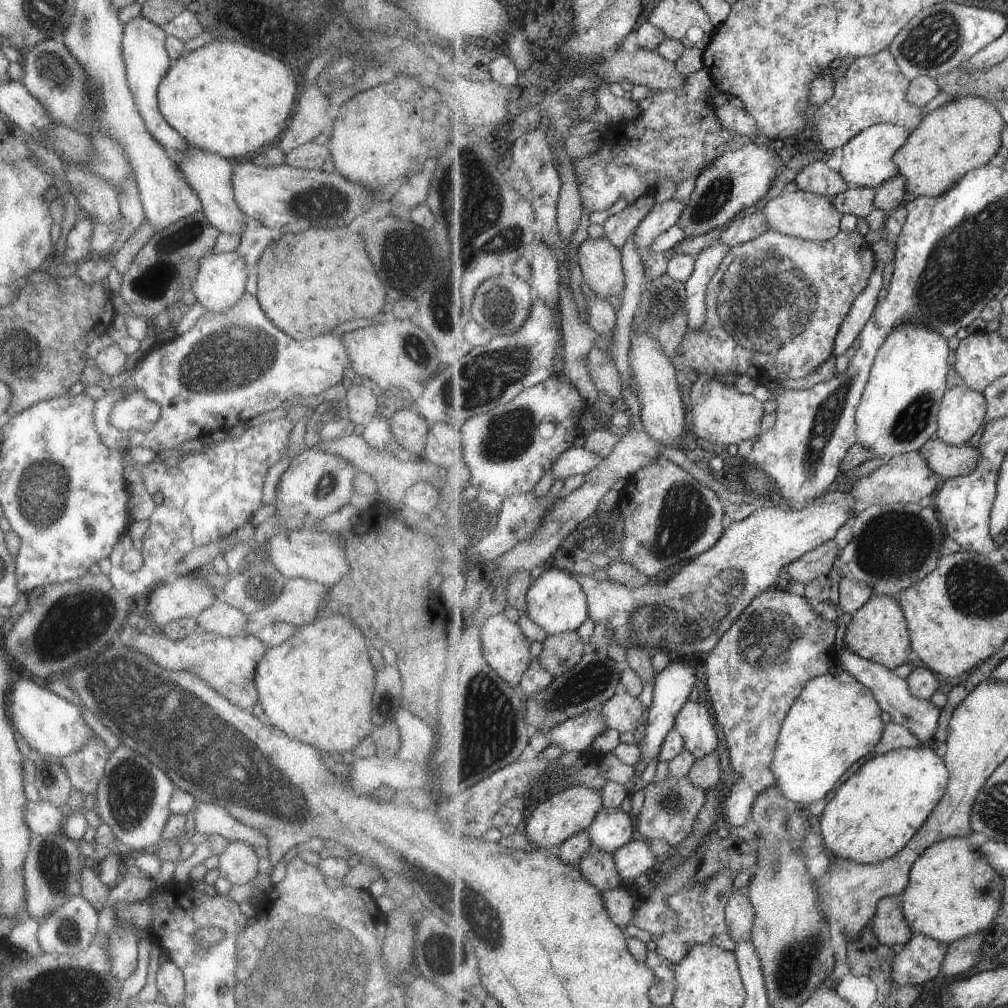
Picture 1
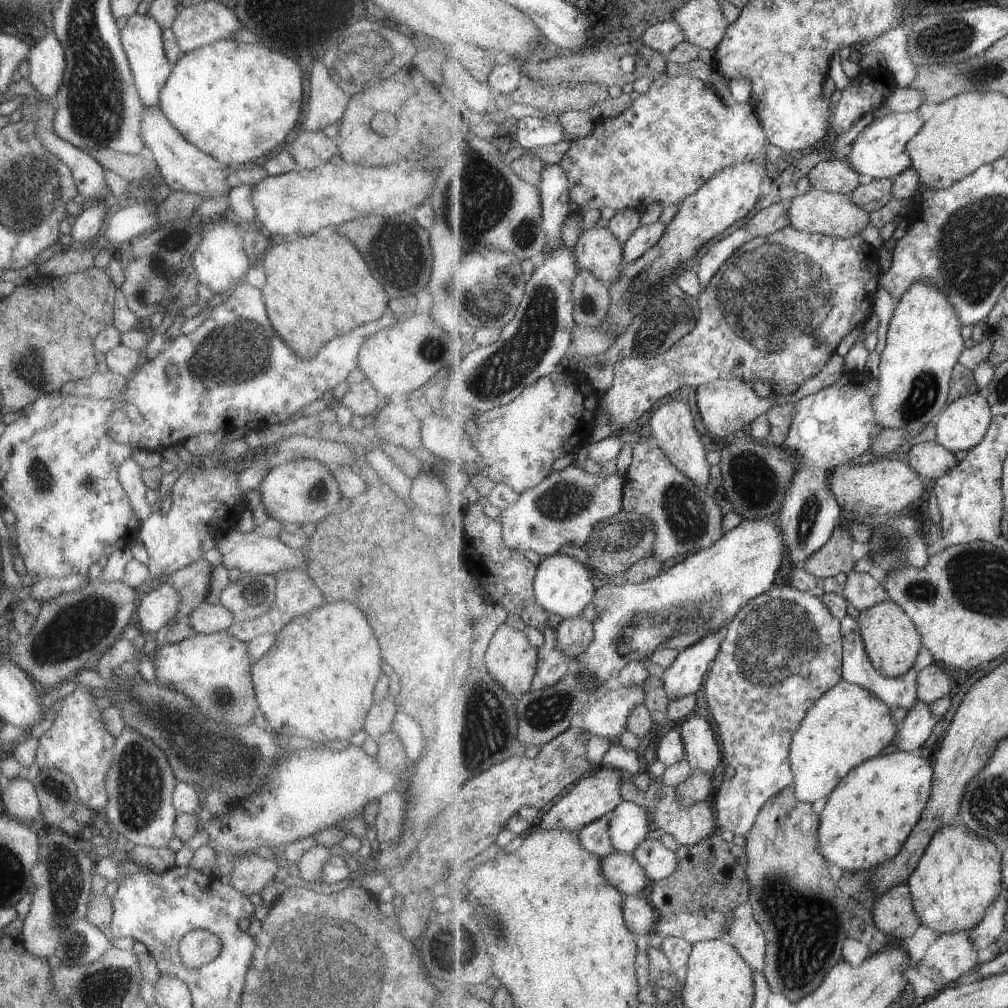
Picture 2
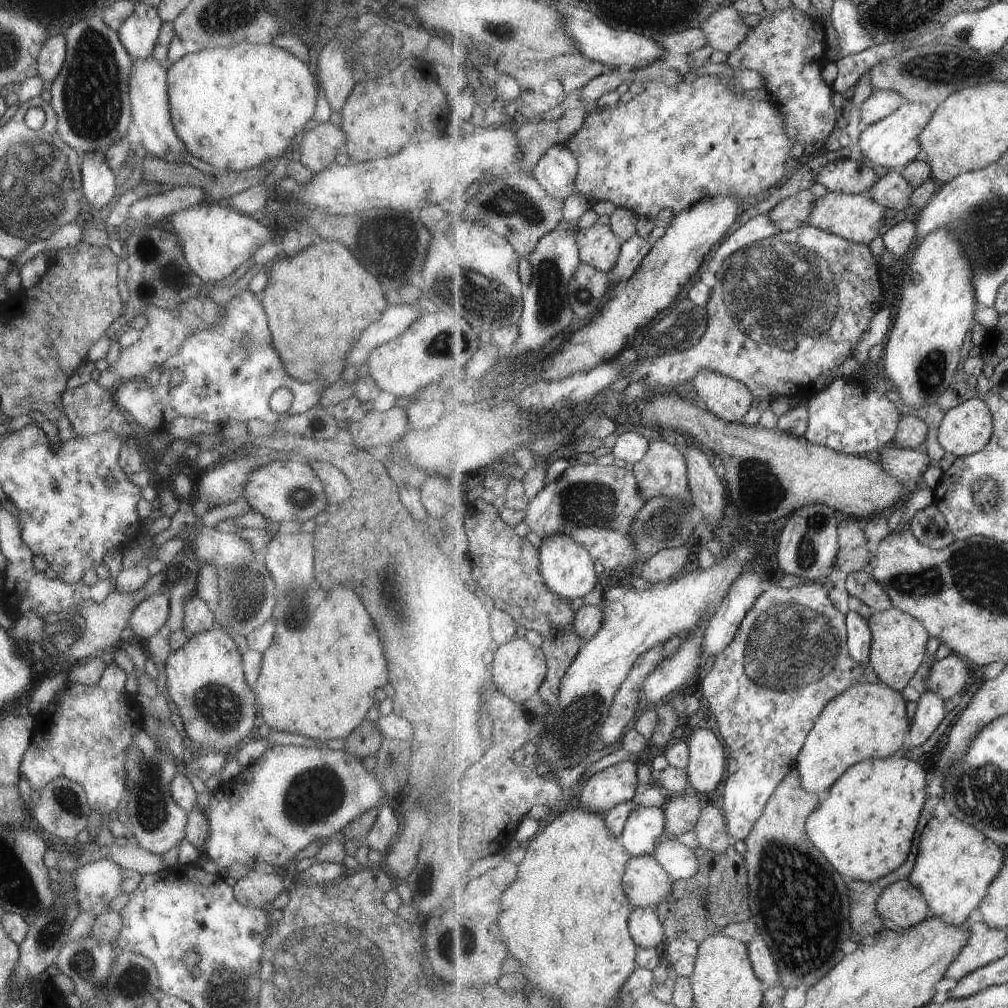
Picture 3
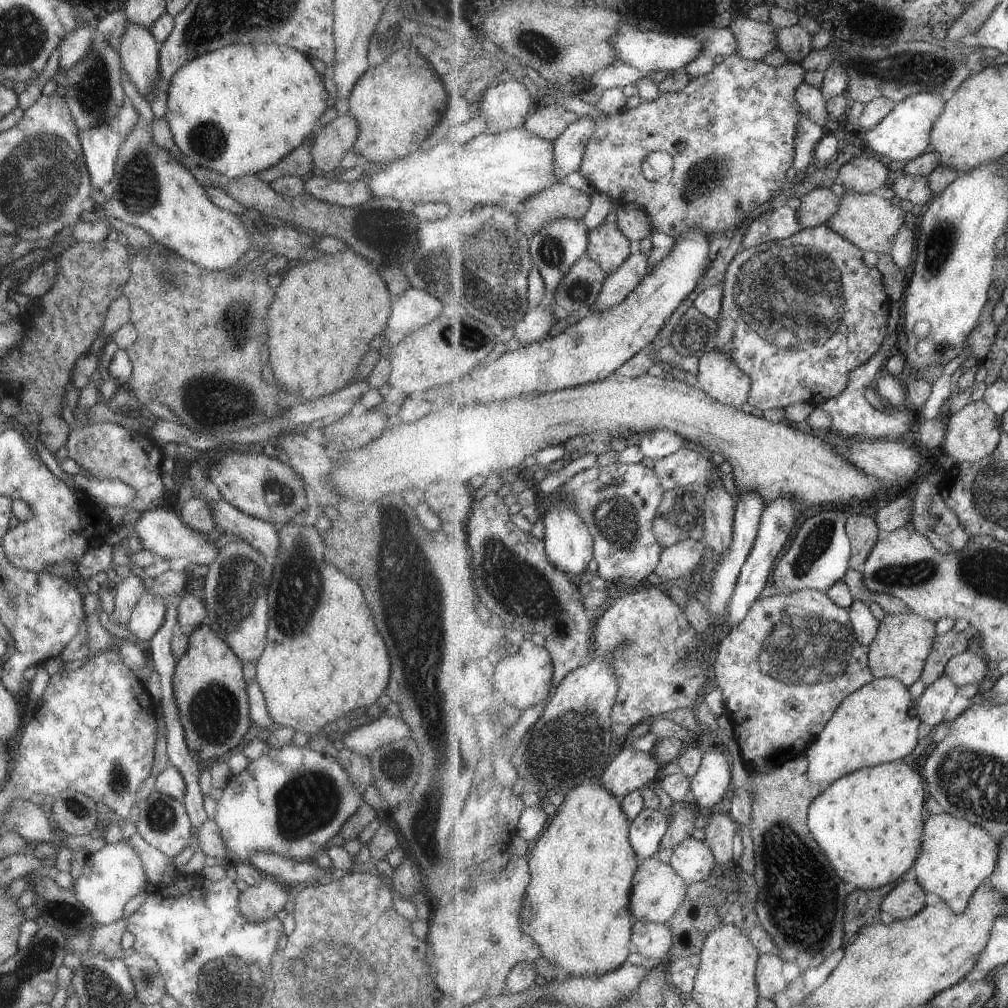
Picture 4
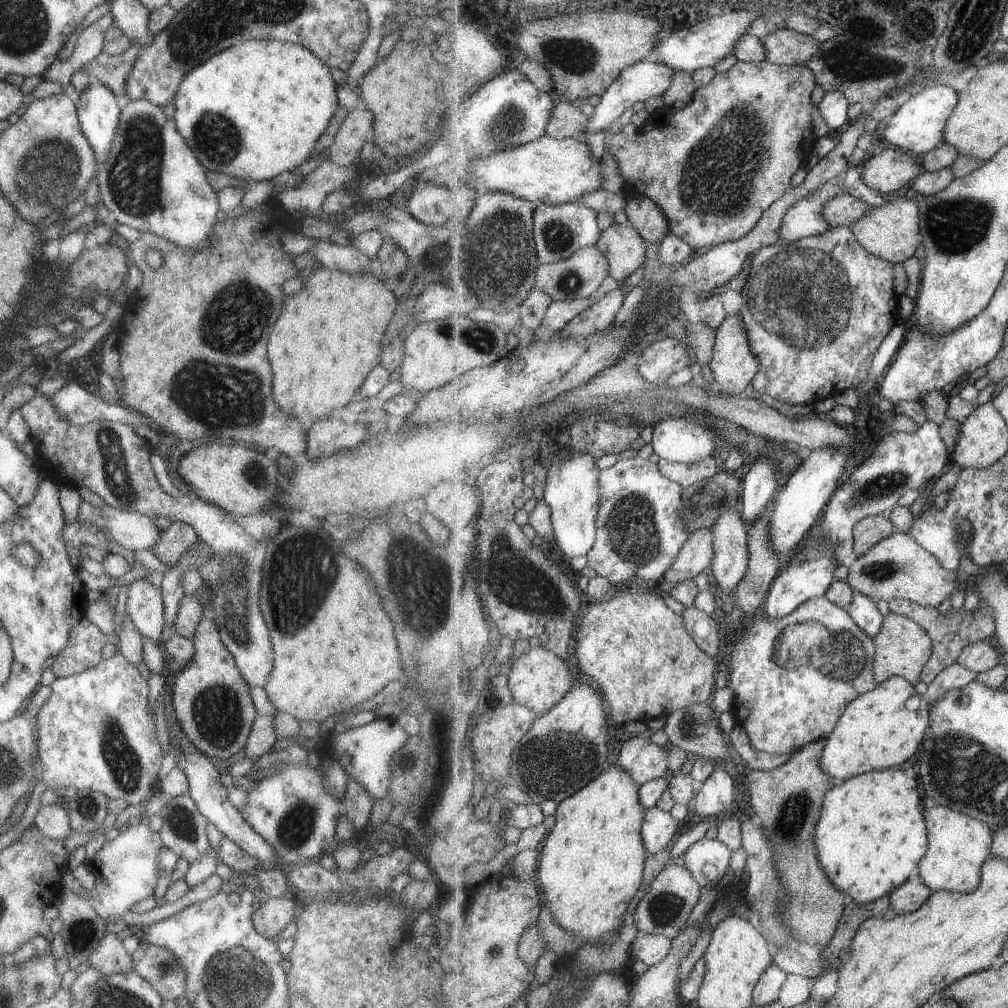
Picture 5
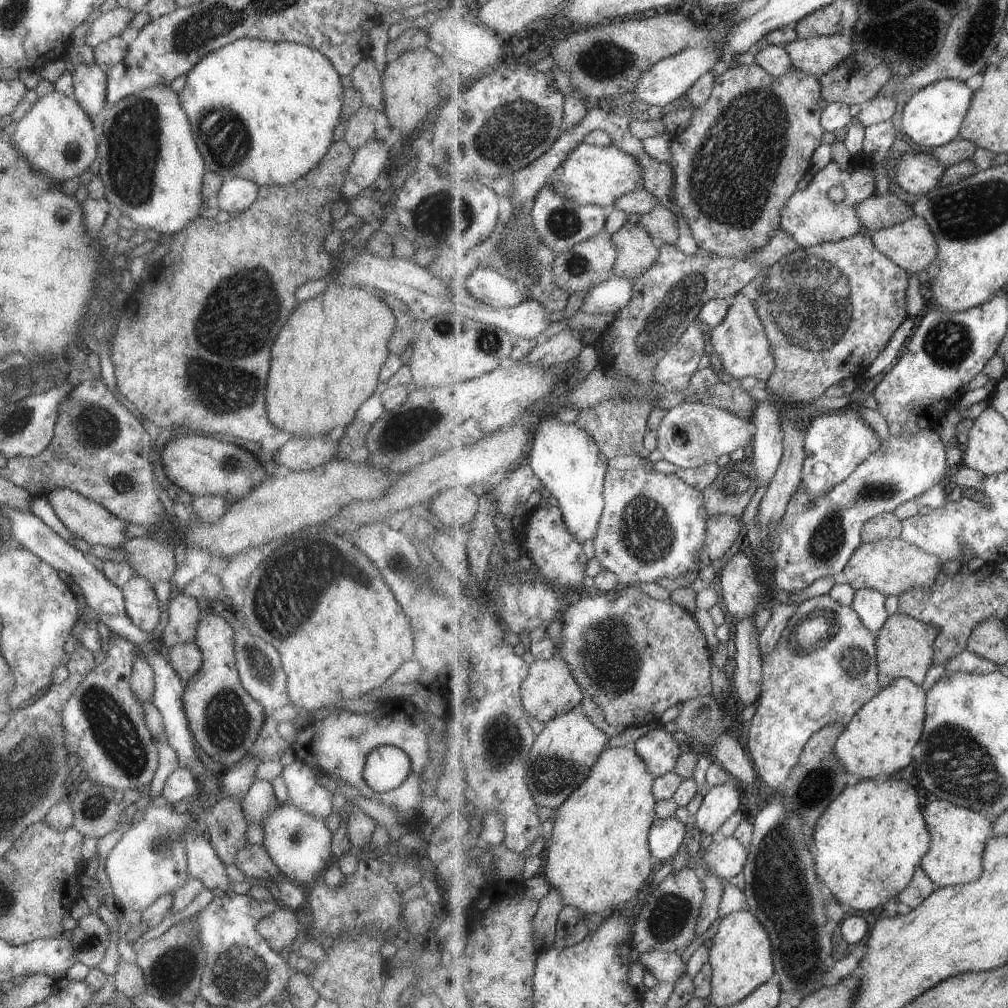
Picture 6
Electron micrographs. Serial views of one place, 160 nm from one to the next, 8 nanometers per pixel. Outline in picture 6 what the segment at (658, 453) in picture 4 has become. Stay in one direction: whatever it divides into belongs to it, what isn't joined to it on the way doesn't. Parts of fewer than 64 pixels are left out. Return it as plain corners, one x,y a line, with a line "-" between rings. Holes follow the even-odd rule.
685,402
666,412
656,431
663,458
679,469
693,469
715,463
721,456
729,456
739,448
747,448
754,441
756,426
752,420
745,420
725,408

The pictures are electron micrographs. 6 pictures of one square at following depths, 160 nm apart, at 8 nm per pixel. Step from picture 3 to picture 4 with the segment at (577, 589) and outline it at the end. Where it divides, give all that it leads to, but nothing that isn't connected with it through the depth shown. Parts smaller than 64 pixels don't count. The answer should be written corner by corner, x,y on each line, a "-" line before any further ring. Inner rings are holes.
561,502
557,506
553,506
547,514
544,514
544,537
545,554
557,570
565,572
576,581
582,581
587,578
589,571
587,566
589,562
594,560
593,536
585,520
581,518
579,512
569,504
569,502

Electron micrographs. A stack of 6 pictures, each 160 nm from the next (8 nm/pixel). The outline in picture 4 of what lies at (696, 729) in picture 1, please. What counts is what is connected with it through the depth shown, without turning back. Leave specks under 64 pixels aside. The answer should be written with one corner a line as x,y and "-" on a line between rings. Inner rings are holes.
704,749
703,762
699,772
691,779
688,803
694,803
699,810
710,812
717,806
731,786
731,764
723,754

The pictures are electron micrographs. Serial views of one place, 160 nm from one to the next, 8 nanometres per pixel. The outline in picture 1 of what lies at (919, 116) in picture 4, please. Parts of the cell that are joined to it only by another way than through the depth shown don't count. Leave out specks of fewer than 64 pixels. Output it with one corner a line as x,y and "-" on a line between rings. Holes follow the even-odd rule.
881,123
870,126
842,148
842,164
838,171
847,179
851,189
855,187
877,189
884,182
900,174
894,158
896,152
908,141
910,134
910,128
903,125

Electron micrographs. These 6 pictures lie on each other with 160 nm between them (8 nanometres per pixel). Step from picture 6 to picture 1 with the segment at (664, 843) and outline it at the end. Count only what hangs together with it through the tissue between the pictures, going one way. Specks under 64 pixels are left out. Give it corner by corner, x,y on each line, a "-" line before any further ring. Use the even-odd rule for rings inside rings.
620,807
603,809
589,828
595,850
611,854
633,841
636,818

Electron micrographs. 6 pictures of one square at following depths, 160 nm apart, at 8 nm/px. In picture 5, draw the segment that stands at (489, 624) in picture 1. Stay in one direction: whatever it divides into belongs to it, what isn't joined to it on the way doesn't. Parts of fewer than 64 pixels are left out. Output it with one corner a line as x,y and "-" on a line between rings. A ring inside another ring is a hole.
544,647
529,648
525,654
512,662
511,671
507,672
508,688
514,701
539,713
541,716
549,713
557,702
561,702
573,688
574,676
571,674
570,663

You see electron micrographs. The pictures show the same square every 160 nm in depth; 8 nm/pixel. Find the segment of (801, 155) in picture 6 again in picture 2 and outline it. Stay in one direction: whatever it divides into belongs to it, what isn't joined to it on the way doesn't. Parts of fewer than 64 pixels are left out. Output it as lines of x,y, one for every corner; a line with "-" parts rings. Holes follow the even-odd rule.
663,74
658,79
652,81
649,89
639,94
638,98
632,101
631,106
625,109
620,115
613,118
601,118
597,121
595,130
585,138
572,141
568,151
562,156
560,165
567,171
570,180
571,198
574,206
580,207
583,211
603,210
603,208
612,208
616,211
622,211
632,208
643,211
645,206
653,204
653,202
662,202
666,207
679,207
683,201
698,190
701,190
705,183
715,176
717,171
726,169
727,167
744,163
745,161
754,162
762,167
769,164
767,154
765,154
765,146
770,143
767,131
757,114
756,107
752,102
737,103
727,106
721,97
713,90
704,80
693,77
673,77

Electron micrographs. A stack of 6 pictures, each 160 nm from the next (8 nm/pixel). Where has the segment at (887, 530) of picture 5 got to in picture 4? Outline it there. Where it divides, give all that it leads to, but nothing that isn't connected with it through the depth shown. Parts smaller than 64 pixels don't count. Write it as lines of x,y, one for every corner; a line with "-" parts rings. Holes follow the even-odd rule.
852,514
846,526
852,540
852,561
850,569
860,570
868,561
873,548
880,542
879,526
875,524
873,515

